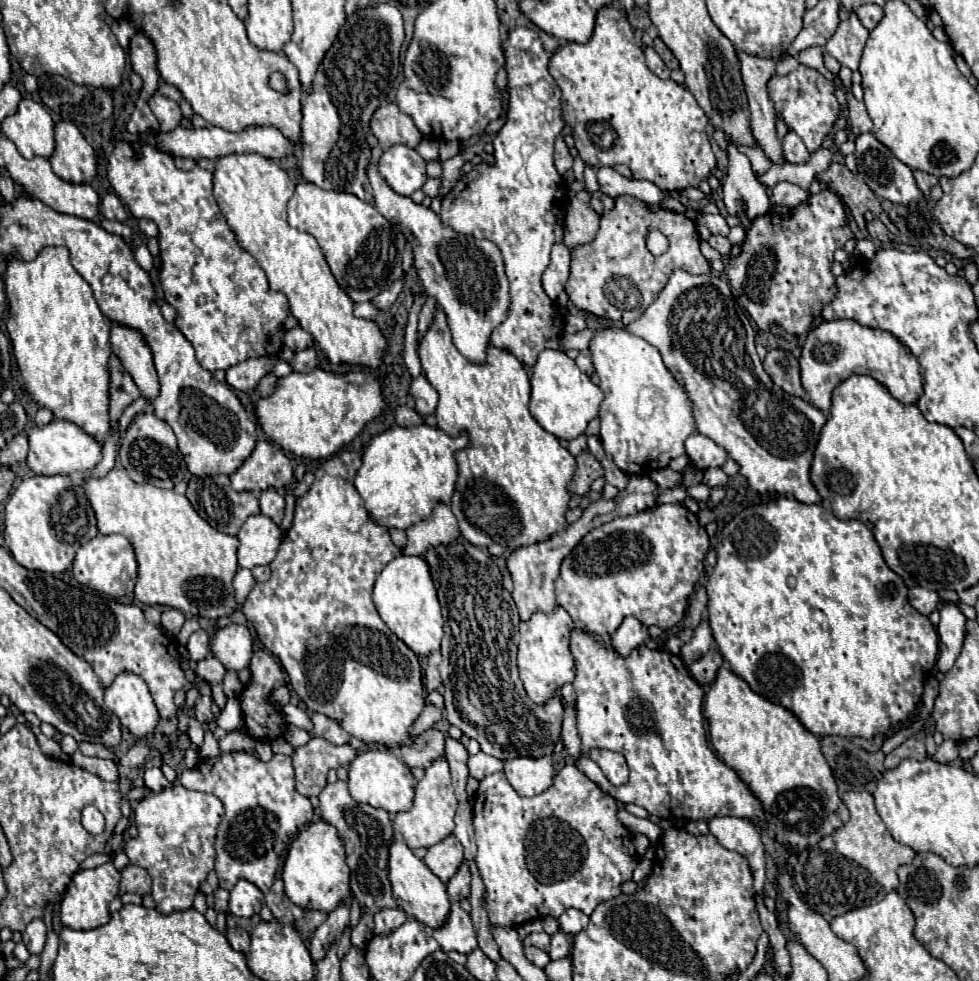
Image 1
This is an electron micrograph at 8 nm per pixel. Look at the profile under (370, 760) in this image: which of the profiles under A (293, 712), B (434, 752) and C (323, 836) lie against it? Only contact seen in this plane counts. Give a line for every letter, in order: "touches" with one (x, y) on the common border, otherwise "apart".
A: apart
B: touches (403, 761)
C: apart

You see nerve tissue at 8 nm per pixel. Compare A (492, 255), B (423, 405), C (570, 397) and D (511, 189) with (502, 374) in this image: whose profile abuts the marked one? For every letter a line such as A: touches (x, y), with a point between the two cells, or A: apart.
A: touches (453, 341)
B: touches (435, 390)
C: touches (531, 413)
D: touches (510, 352)

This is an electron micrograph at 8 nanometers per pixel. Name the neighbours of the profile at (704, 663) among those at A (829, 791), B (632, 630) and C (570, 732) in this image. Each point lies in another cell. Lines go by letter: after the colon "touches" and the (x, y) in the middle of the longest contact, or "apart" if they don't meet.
A: touches (715, 675)
B: apart
C: apart

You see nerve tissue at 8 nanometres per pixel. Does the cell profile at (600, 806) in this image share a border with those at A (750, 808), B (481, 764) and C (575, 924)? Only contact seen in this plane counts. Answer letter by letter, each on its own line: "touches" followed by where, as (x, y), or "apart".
A: touches (588, 778)
B: touches (490, 774)
C: touches (575, 908)

